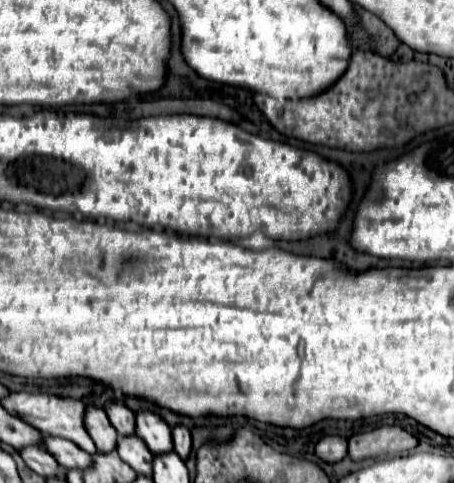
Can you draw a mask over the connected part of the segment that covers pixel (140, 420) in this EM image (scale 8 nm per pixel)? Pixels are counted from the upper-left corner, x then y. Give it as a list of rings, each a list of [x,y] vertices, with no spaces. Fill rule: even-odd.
[[[148,409],[136,413],[136,433],[146,441],[146,445],[150,445],[152,453],[166,453],[166,449],[172,449],[170,427]]]

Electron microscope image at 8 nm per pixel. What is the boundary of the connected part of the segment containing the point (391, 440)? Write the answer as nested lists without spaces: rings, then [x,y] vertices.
[[[382,425],[366,433],[356,433],[348,441],[348,455],[354,461],[376,455],[396,455],[418,445],[416,435],[398,425]]]

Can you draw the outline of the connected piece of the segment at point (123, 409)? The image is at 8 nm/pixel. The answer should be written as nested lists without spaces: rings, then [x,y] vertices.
[[[106,401],[106,413],[118,435],[134,433],[134,413],[126,407],[124,401]]]

